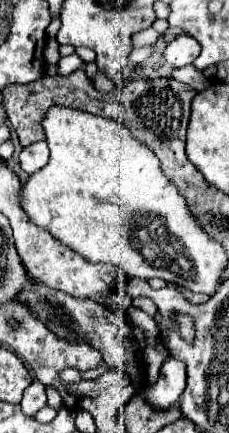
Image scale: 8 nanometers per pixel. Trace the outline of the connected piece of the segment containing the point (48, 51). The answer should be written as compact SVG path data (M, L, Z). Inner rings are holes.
M48 40L46 48L44 48L44 58L46 58L46 62L50 62L50 64L56 64L56 62L60 60L58 46L60 46L60 44L58 44L56 40Z

